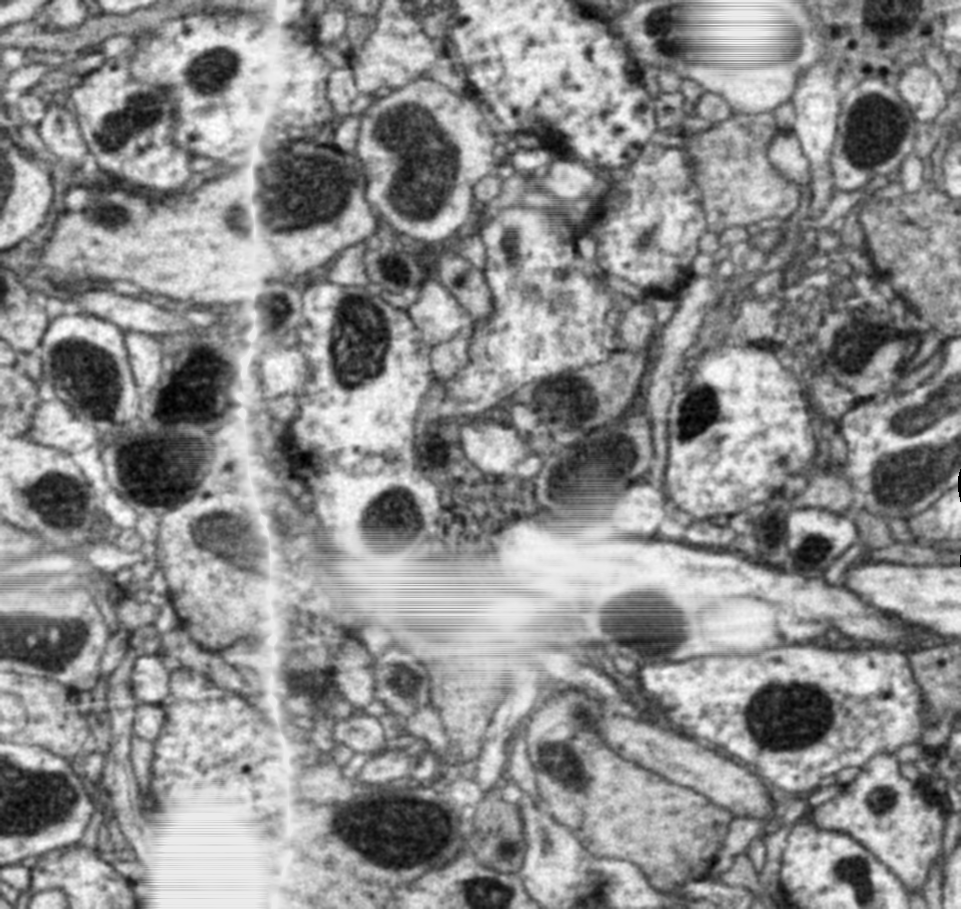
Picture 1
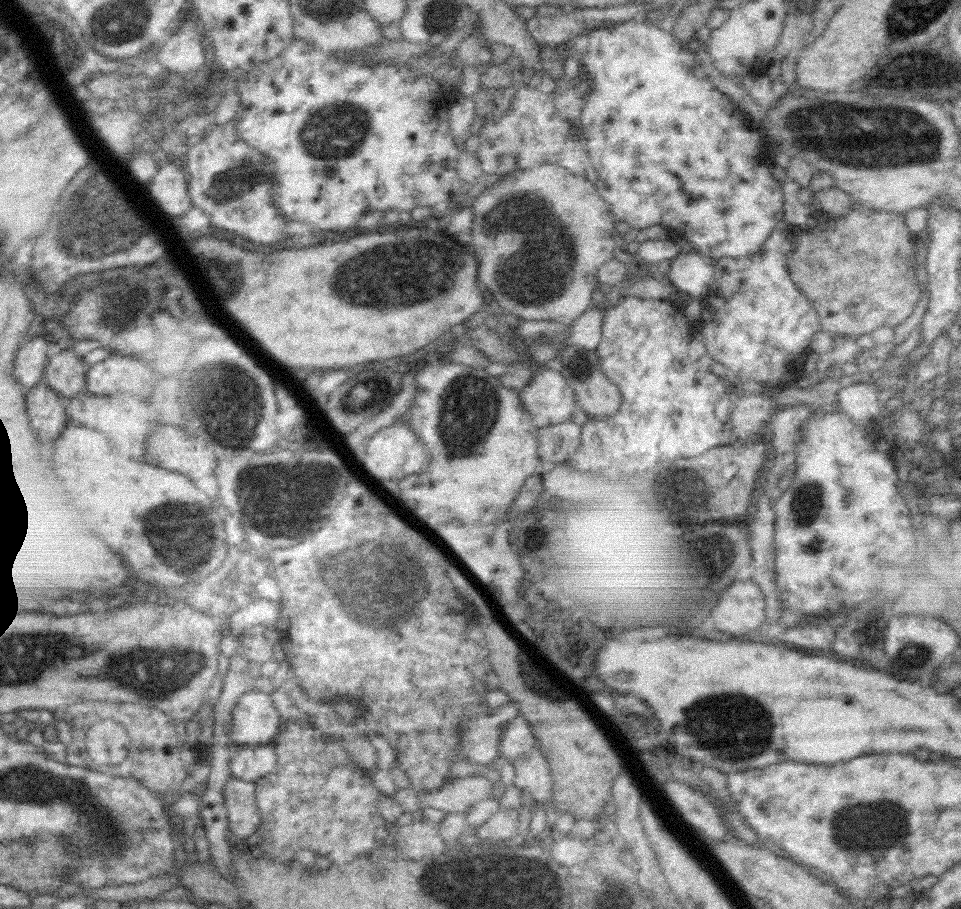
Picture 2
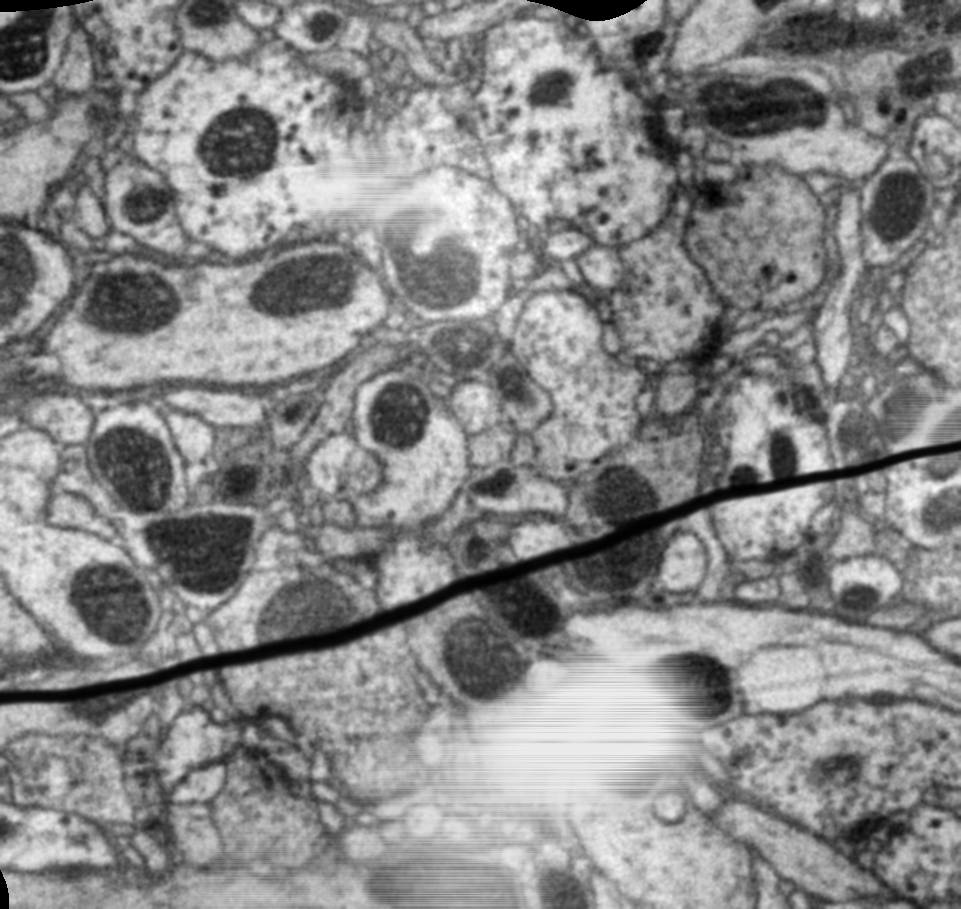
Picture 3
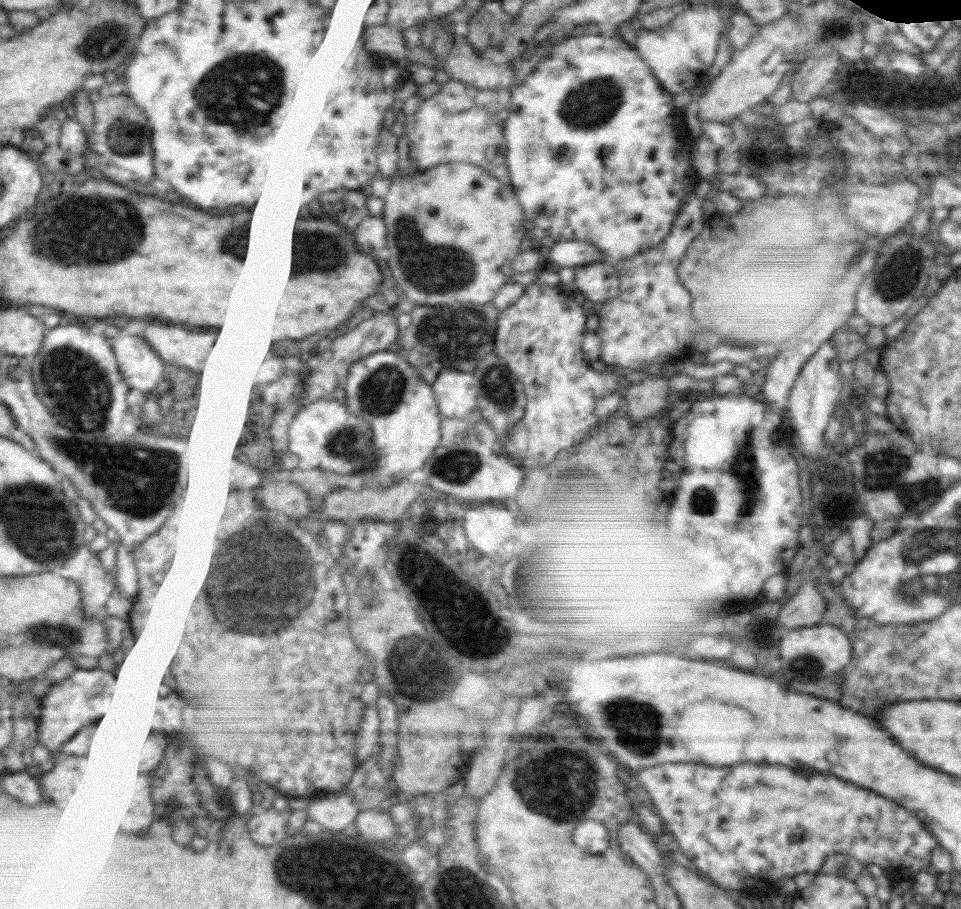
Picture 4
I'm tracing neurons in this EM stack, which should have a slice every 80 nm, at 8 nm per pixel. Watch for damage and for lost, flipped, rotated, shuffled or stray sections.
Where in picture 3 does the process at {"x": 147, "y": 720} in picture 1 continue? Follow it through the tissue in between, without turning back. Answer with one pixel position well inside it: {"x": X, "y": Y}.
{"x": 202, "y": 786}

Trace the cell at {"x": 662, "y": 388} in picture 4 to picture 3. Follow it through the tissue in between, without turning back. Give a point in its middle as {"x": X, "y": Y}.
{"x": 677, "y": 392}

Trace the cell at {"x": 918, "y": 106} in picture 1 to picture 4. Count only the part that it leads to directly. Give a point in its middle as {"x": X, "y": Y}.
{"x": 949, "y": 202}

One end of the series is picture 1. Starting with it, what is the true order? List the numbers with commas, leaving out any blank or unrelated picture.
1, 2, 3, 4

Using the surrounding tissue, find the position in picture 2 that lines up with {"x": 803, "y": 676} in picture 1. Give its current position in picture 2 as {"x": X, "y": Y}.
{"x": 886, "y": 785}

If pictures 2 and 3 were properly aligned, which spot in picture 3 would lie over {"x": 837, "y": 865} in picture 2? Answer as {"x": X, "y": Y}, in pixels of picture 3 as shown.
{"x": 810, "y": 812}

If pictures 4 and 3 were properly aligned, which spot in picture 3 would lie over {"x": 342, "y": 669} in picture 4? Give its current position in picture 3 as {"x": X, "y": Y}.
{"x": 405, "y": 666}

